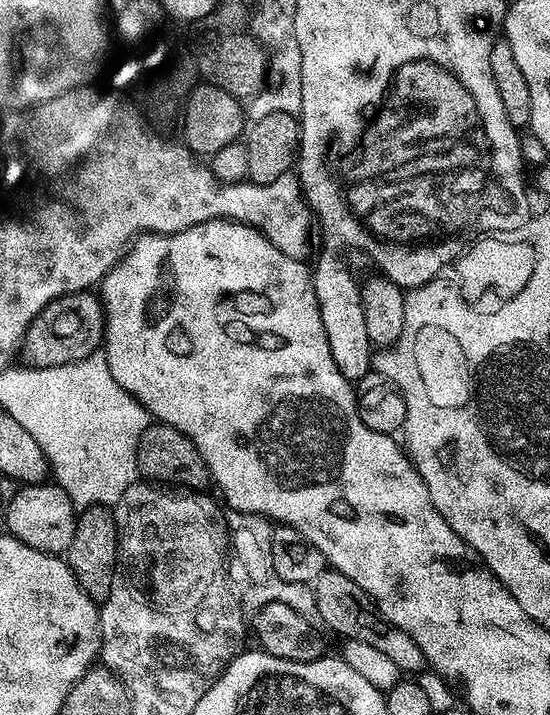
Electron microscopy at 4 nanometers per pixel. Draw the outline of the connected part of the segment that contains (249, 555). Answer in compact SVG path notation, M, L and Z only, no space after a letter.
M229 511L227 517L230 552L234 557L235 567L237 564L240 567L241 574L260 591L261 597L259 599L265 604L282 602L286 606L290 606L290 610L298 610L298 614L302 614L302 618L306 618L306 622L310 622L310 626L323 629L324 623L322 622L322 614L318 614L315 591L307 584L286 582L282 578L278 578L277 572L274 571L274 557L270 546L274 527L273 521L253 512Z

